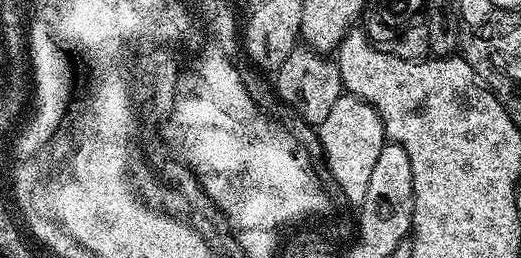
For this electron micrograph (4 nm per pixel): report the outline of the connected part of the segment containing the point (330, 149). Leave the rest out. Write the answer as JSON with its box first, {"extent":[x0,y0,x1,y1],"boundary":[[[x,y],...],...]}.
{"extent":[319,93,386,205],"boundary":[[[342,93],[331,108],[331,113],[319,124],[319,139],[325,150],[325,163],[337,167],[337,183],[345,194],[345,199],[353,205],[359,205],[367,197],[367,184],[371,181],[371,172],[379,153],[386,145],[385,126],[377,110],[367,101],[348,93]]]}

